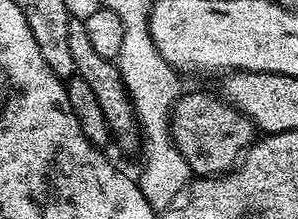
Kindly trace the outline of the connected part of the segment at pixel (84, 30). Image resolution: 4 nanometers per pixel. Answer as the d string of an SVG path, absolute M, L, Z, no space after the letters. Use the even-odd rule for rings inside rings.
M71 18L68 24L68 48L72 52L72 60L74 61L74 69L77 77L84 80L84 84L88 84L88 88L92 88L92 92L96 92L96 100L100 103L100 109L104 112L104 120L108 120L108 128L113 145L119 146L122 150L137 151L142 144L142 131L138 129L138 118L134 115L134 105L126 91L124 80L120 76L117 65L111 59L99 56L96 53L90 38L88 37L88 28L85 21Z

